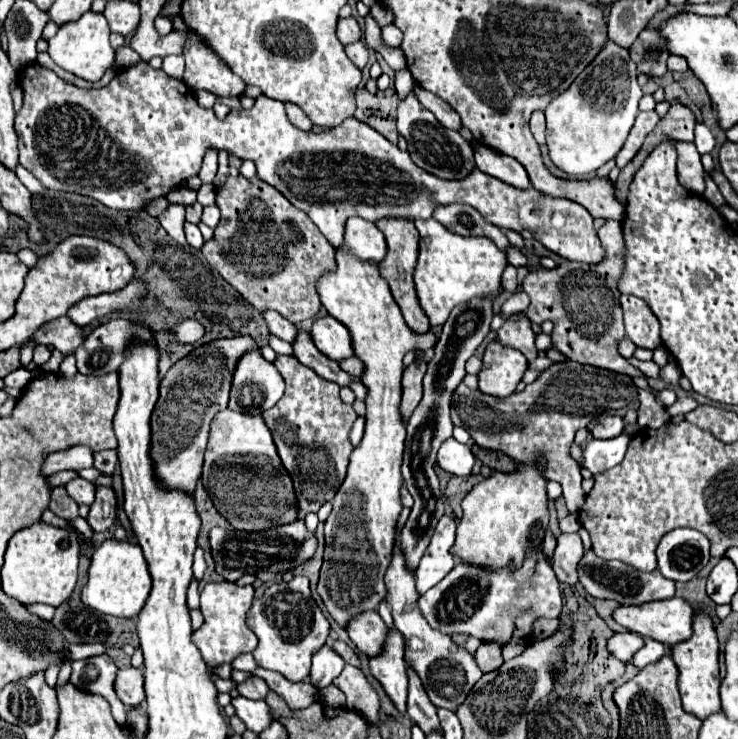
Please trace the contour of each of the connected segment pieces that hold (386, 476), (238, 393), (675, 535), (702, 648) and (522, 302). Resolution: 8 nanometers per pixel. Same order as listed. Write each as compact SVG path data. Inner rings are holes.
M336 249L336 269L324 271L316 283L316 291L328 315L348 327L354 355L364 363L360 381L366 387L366 431L360 445L350 455L348 475L332 499L332 513L324 523L324 563L320 569L318 595L328 613L342 627L346 619L376 609L386 597L384 573L390 565L390 551L394 549L396 519L402 511L402 453L406 439L406 425L400 415L402 399L402 357L420 345L436 345L436 333L414 335L382 279L376 263L362 261L354 253Z
M260 349L246 351L236 365L234 377L232 377L232 389L230 389L230 401L228 407L234 411L242 411L244 415L260 415L262 411L270 409L276 405L276 401L284 395L284 379L278 373L278 369L268 363Z
M674 529L662 537L656 555L658 571L672 581L690 581L710 559L710 543L696 529Z
M696 607L694 609L694 621L692 621L692 637L686 641L680 641L672 647L672 659L680 671L678 677L678 689L682 695L684 711L698 715L700 719L706 719L706 715L712 715L720 707L720 671L718 671L718 639L712 625L712 617L706 613L706 609Z
M518 289L518 291L516 291L514 295L510 295L510 299L504 303L502 313L506 313L506 315L514 315L514 313L526 311L526 309L528 309L528 305L530 305L528 295L526 295L522 289Z

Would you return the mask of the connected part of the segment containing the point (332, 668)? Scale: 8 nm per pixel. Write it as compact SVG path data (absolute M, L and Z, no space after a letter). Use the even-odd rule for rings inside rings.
M324 645L316 653L318 661L312 661L312 685L322 689L328 687L342 673L346 663L330 645Z

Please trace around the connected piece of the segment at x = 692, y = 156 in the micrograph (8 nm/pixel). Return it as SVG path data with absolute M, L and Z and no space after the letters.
M674 143L678 147L678 181L692 193L702 195L706 189L704 167L692 143Z

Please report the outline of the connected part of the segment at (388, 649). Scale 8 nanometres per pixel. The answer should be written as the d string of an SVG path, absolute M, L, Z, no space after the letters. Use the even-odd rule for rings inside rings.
M396 627L388 629L388 637L382 651L370 659L370 671L382 683L398 711L404 713L408 675L404 663L404 639Z

